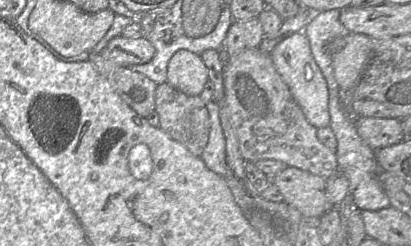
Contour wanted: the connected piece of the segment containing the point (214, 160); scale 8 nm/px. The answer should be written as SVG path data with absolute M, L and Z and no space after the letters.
M209 101L206 107L210 117L210 129L207 144L200 158L209 170L224 176L226 173L226 143L220 123L220 103Z

